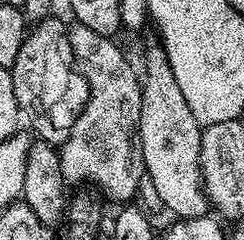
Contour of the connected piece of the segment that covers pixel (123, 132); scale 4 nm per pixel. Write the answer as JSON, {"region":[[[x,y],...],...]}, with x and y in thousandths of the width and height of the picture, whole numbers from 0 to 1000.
{"region":[[[303,96],[279,121],[279,142],[299,213],[299,263],[316,271],[316,296],[348,333],[357,396],[307,525],[291,525],[283,571],[242,617],[258,725],[287,771],[385,767],[447,833],[541,838],[529,829],[557,808],[561,779],[598,746],[578,588],[561,579],[578,454],[578,333],[566,288],[557,300],[541,258],[512,250],[475,163],[389,142],[389,125],[357,125],[357,108],[324,96]]]}

